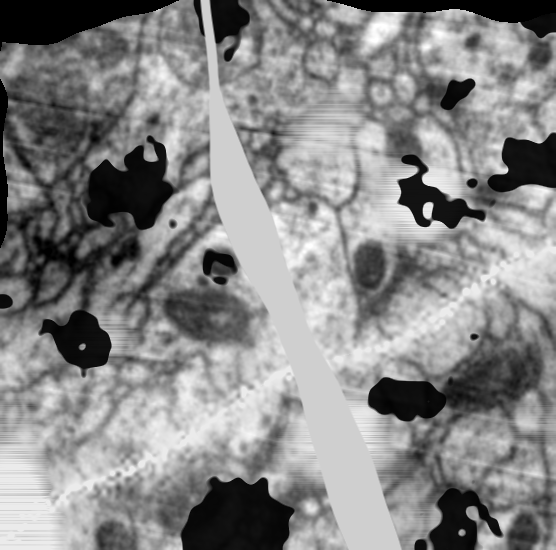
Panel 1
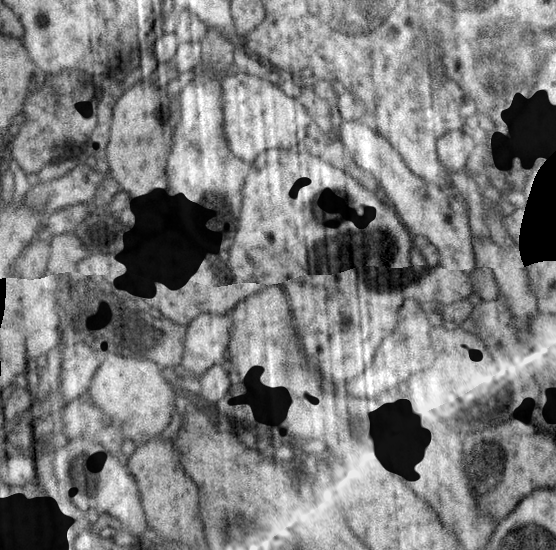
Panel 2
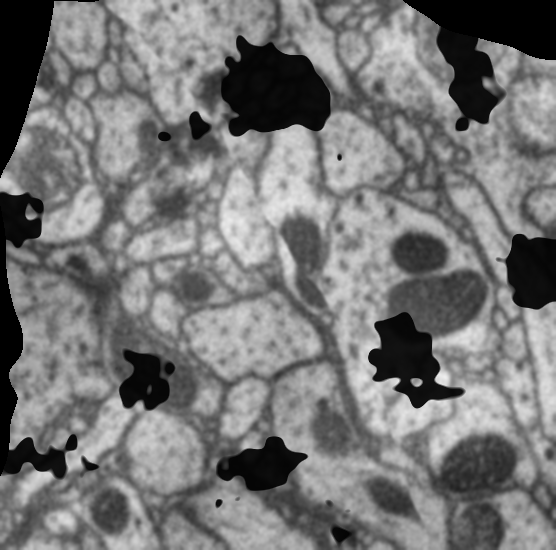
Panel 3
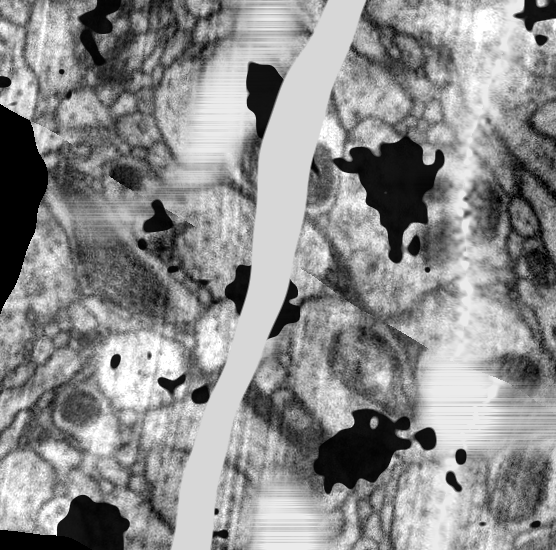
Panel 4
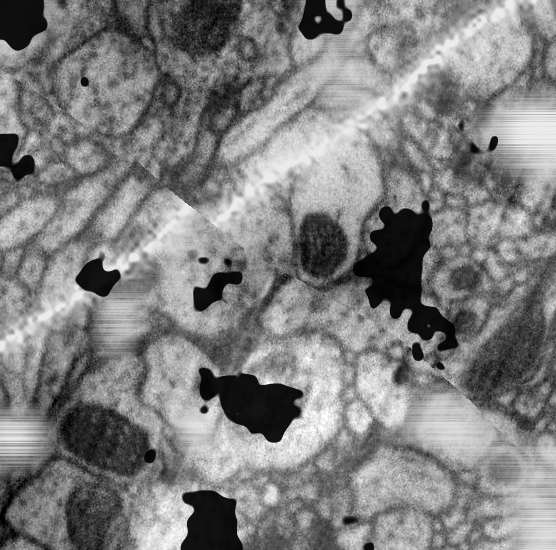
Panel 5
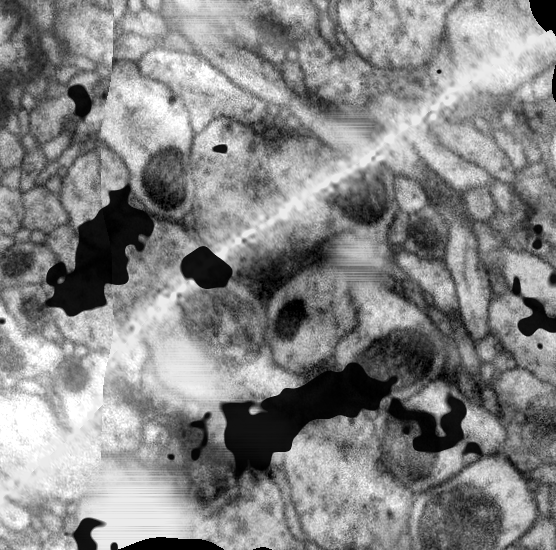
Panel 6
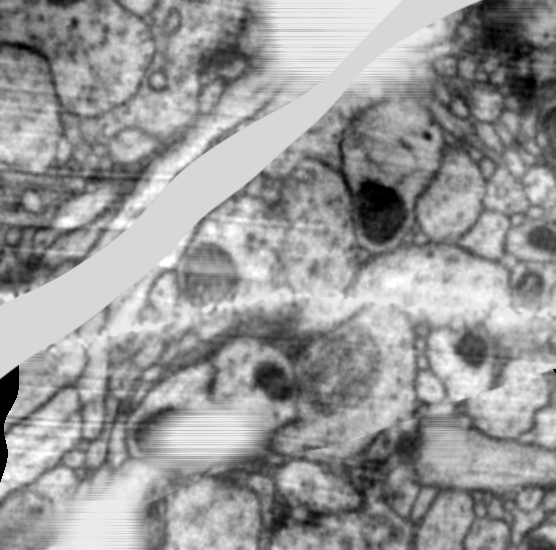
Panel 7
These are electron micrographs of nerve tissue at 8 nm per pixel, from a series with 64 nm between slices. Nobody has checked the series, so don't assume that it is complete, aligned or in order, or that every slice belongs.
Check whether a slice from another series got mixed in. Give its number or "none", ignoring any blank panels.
none

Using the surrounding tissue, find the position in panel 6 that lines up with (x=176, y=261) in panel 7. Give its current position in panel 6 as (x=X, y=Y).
(x=390, y=169)

